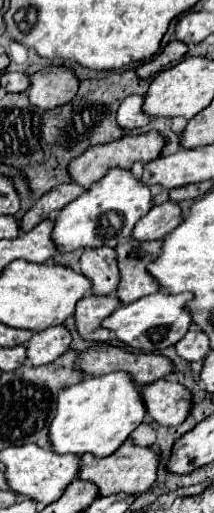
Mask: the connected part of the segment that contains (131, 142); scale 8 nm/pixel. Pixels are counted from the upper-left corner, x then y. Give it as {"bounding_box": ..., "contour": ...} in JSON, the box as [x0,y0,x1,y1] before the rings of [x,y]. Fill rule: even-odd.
{"bounding_box":[68,130,166,188],"contour":[[[150,130],[150,132],[146,132],[146,134],[136,134],[136,136],[128,134],[128,136],[122,136],[122,138],[114,140],[114,142],[98,144],[98,146],[88,148],[82,156],[78,156],[78,158],[74,158],[74,160],[70,162],[68,170],[70,170],[70,176],[72,176],[74,182],[78,182],[80,186],[88,188],[88,184],[92,184],[92,182],[104,178],[104,176],[108,174],[108,170],[112,170],[112,168],[130,170],[132,164],[138,162],[138,160],[140,160],[140,162],[152,162],[154,158],[160,156],[164,144],[166,144],[166,140],[164,140],[164,138],[160,136],[160,132],[156,132],[156,130]]]}

